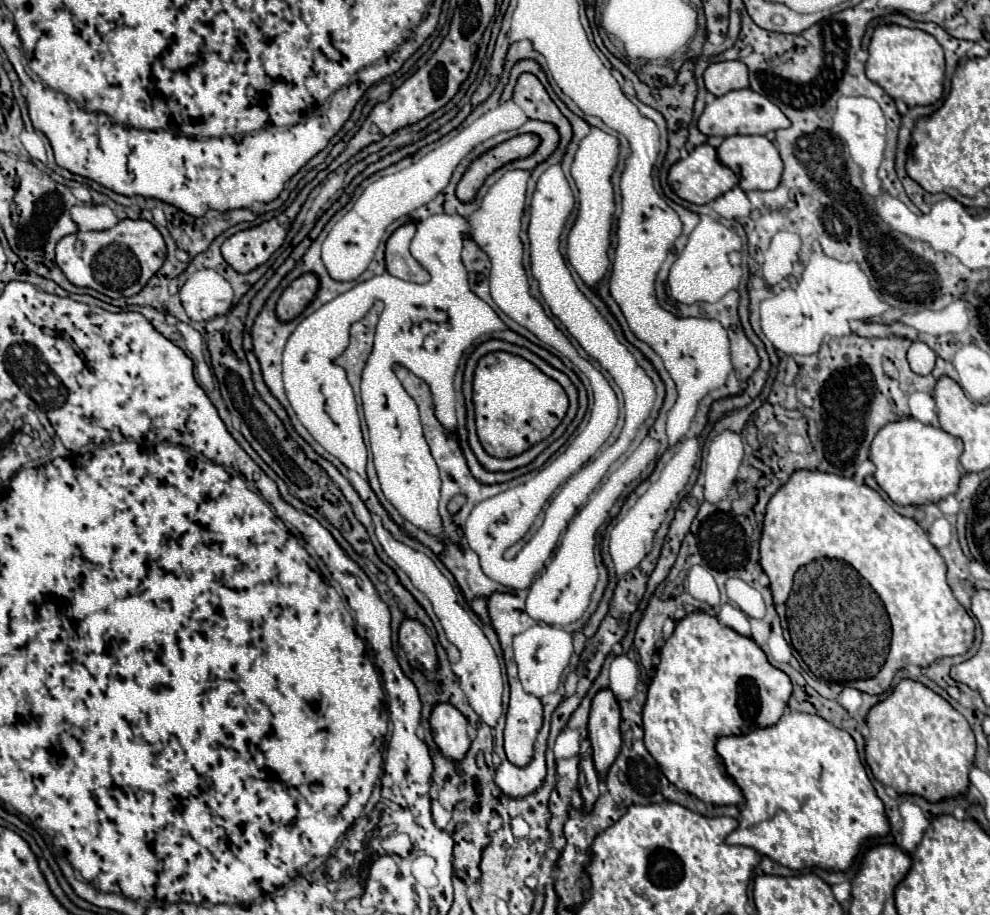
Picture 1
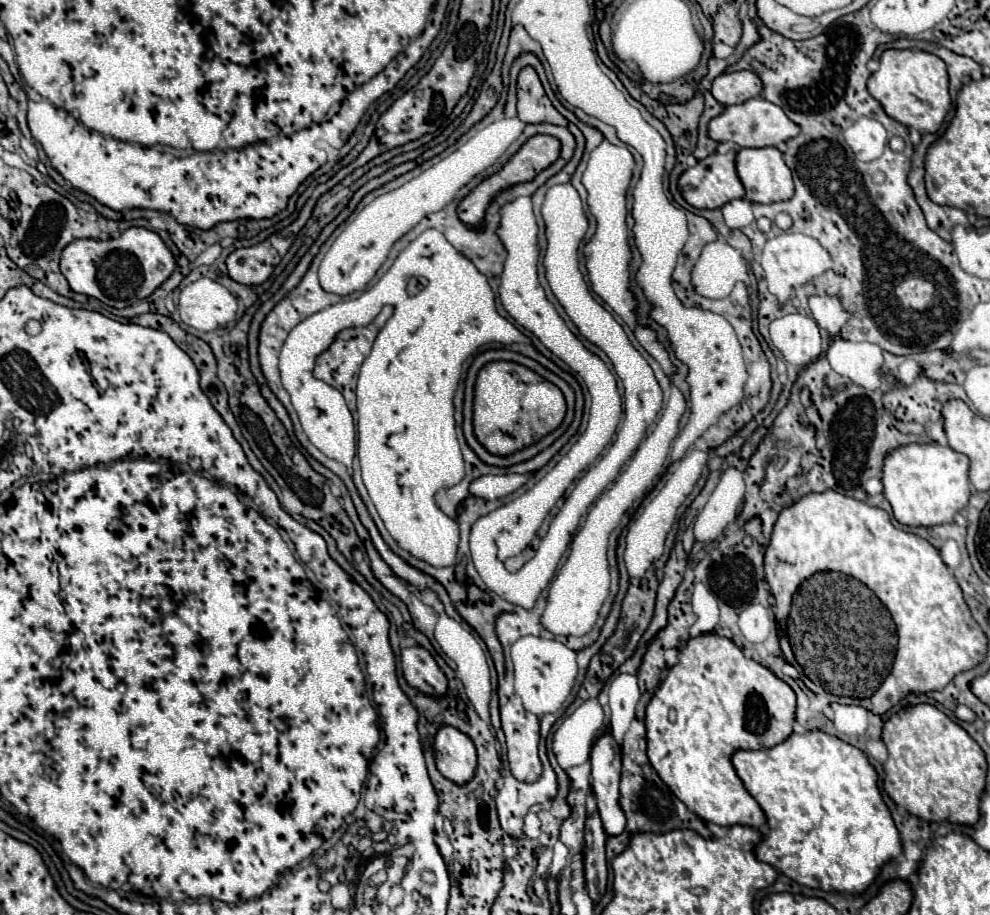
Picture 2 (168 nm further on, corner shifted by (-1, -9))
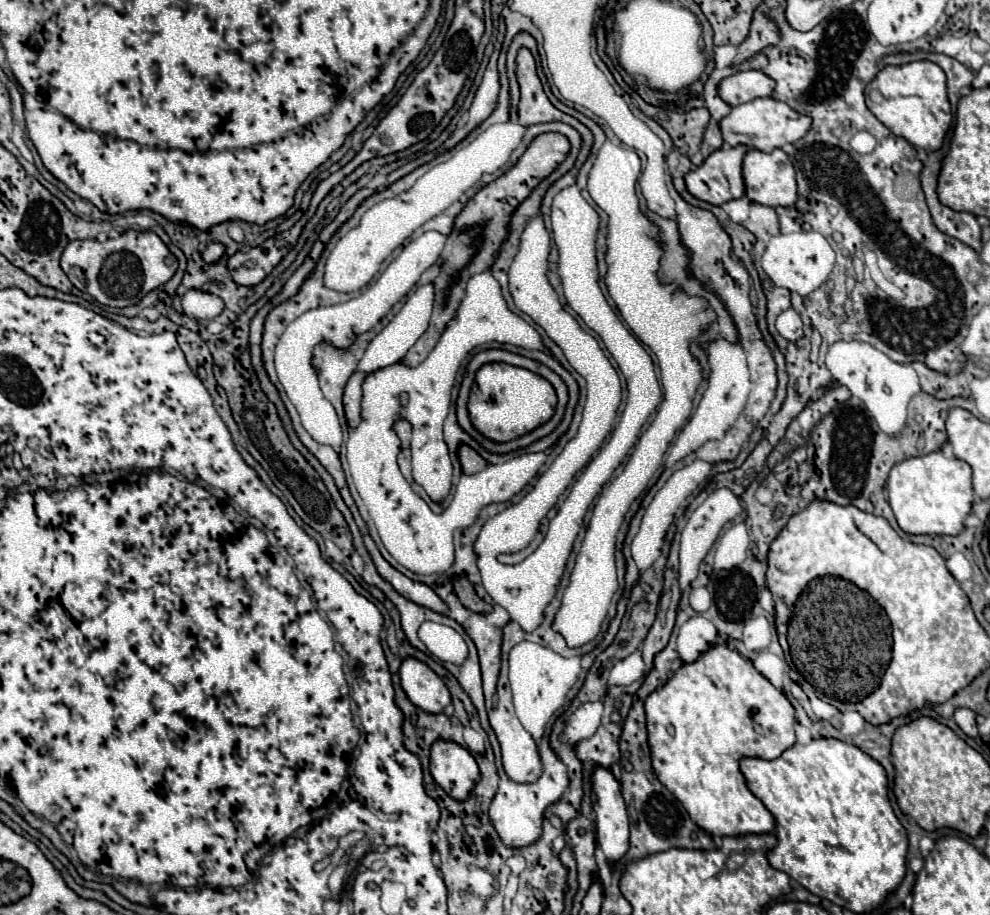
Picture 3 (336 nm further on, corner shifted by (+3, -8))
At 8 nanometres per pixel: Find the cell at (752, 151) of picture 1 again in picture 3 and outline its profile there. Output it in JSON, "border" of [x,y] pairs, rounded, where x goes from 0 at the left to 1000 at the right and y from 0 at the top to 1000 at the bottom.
{"border":[[[757,164],[751,173],[753,214],[773,225],[801,225],[805,219],[803,186],[791,164],[777,168]]]}

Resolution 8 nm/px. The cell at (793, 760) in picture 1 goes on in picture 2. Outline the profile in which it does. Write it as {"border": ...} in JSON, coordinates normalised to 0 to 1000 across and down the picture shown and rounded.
{"border":[[[821,799],[817,803],[801,801],[781,819],[742,821],[738,832],[753,862],[775,891],[775,910],[763,926],[763,934],[797,961],[819,972],[870,978],[884,963],[890,948],[912,932],[908,908],[886,858],[886,843],[870,819],[831,799]]]}

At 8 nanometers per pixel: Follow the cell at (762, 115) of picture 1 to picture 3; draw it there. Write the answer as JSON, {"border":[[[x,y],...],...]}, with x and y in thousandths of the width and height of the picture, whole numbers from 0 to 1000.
{"border":[[[763,107],[759,111],[740,116],[738,122],[726,133],[730,153],[736,160],[751,157],[769,166],[779,166],[783,162],[789,162],[791,157],[805,155],[809,149],[813,149],[817,138],[819,138],[817,127],[801,122],[793,111],[787,111],[783,107]]]}

